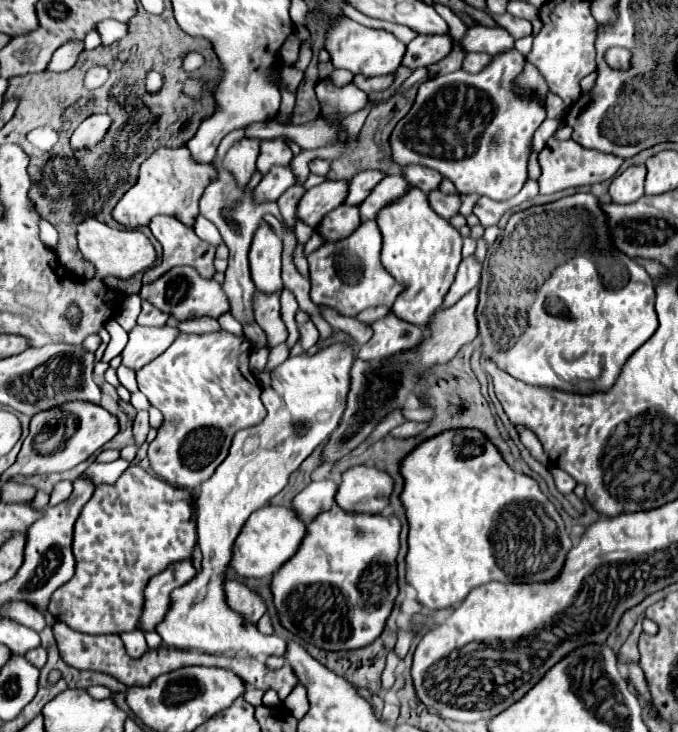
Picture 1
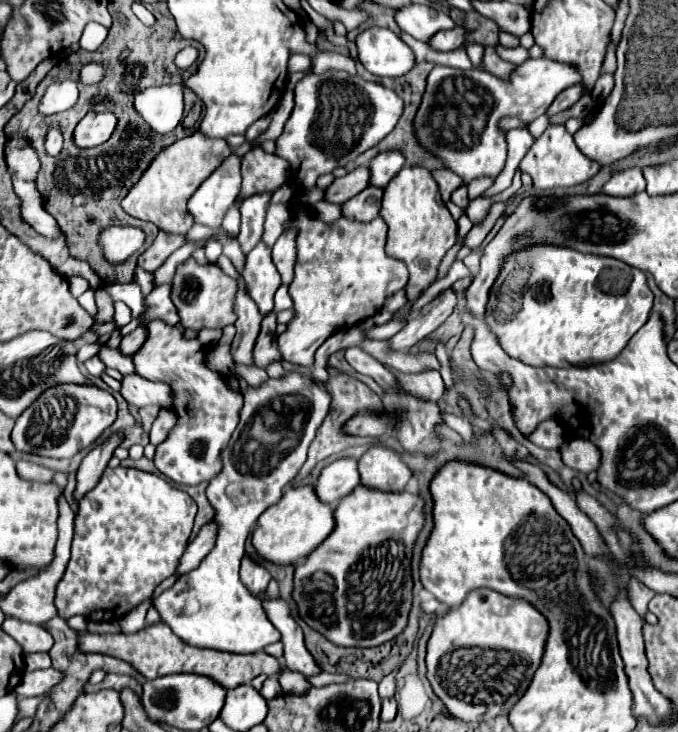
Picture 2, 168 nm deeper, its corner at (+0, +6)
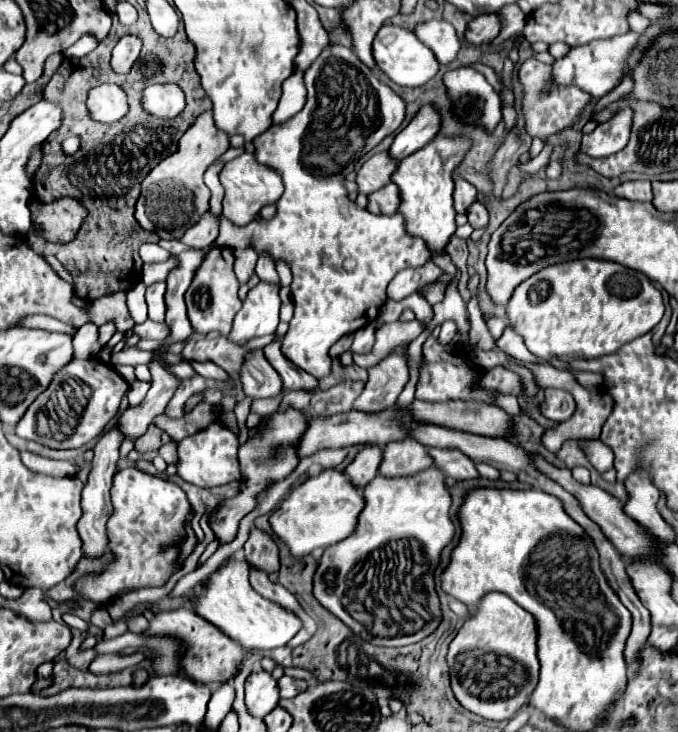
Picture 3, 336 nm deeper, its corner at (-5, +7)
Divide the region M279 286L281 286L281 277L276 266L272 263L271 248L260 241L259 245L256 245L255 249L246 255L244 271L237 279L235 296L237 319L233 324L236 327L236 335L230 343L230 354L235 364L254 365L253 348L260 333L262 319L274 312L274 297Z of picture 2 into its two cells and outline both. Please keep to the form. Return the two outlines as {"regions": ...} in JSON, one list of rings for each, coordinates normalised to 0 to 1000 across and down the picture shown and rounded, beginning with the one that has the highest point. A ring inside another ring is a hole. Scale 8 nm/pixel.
{"regions":[[[[383,329],[376,340],[363,348],[361,366],[354,374],[361,400],[376,413],[383,430],[391,433],[404,426],[406,400],[414,391],[414,378],[401,359],[400,339]]],[[[358,380],[350,381],[350,400],[347,404],[347,425],[350,436],[345,444],[348,458],[339,469],[339,484],[347,497],[361,500],[375,499],[373,475],[381,463],[388,432],[379,423],[358,388]]]]}

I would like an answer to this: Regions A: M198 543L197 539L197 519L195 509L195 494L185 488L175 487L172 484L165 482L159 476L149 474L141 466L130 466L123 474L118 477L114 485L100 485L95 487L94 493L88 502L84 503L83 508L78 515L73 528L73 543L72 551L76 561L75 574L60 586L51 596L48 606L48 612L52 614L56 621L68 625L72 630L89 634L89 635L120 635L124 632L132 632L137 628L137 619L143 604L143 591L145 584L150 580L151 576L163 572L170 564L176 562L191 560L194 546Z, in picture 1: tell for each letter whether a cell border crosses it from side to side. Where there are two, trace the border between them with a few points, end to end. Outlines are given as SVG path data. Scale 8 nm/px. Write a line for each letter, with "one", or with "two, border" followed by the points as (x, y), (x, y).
A: one

